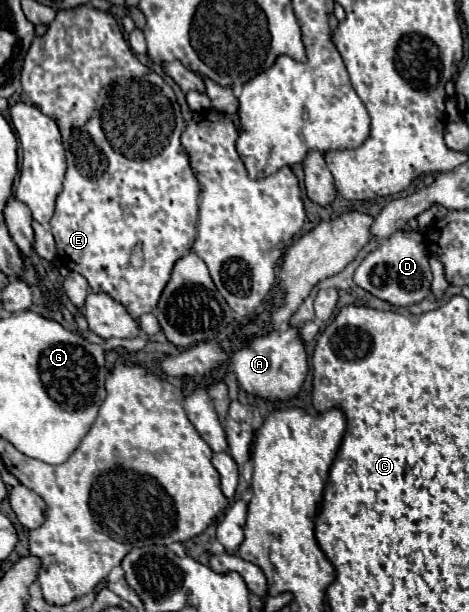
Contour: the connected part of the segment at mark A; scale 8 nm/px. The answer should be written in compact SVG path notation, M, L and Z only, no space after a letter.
M288 328L276 336L272 336L270 332L260 340L252 338L246 348L236 350L236 354L232 356L232 370L238 378L238 384L250 394L270 400L288 400L290 396L296 396L308 372L306 350L298 336L298 330Z

